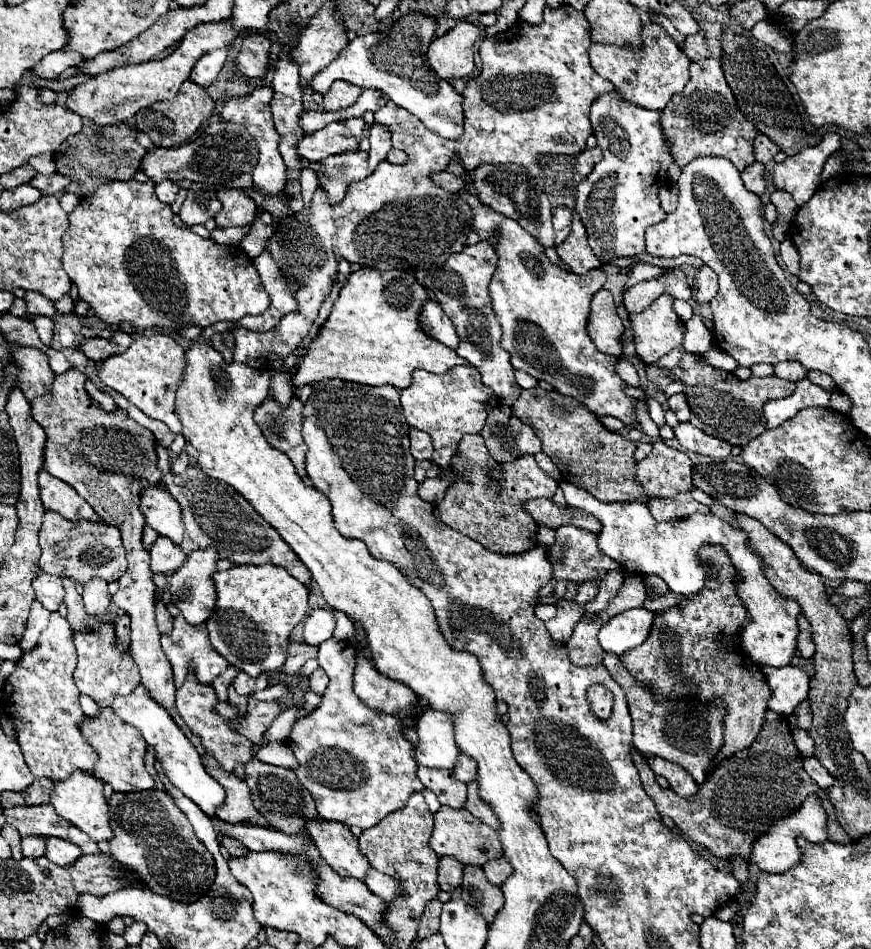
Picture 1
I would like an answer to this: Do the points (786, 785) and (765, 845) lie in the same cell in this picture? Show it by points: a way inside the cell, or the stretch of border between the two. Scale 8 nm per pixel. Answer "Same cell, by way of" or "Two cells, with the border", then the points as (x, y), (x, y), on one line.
Two cells, with the border (751, 861), (753, 844), (770, 829), (770, 826), (774, 825), (776, 820), (792, 815), (812, 796), (817, 796), (821, 800), (822, 805)

